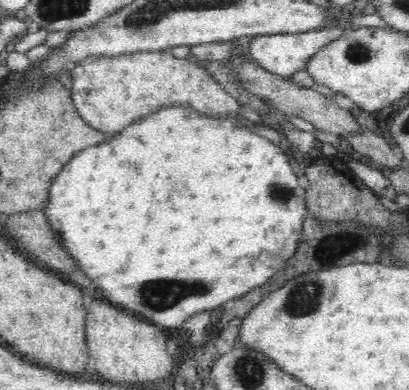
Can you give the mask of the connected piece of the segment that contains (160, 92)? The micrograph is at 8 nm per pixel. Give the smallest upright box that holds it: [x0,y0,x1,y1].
[71,50,237,141]

